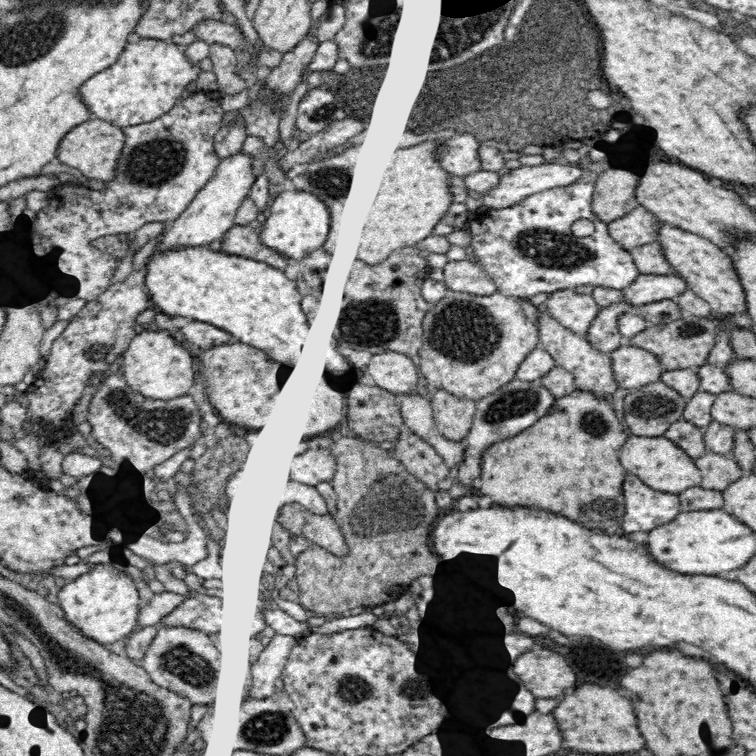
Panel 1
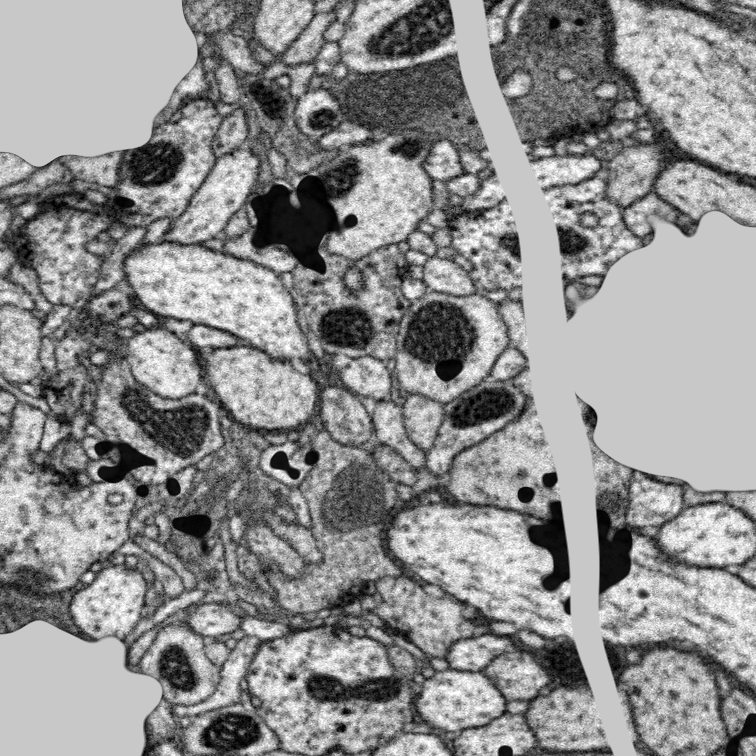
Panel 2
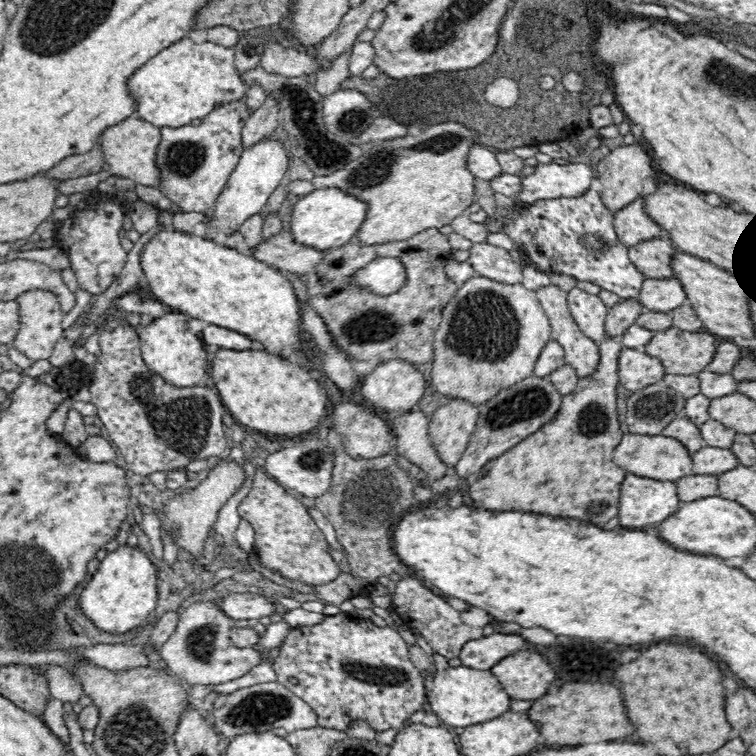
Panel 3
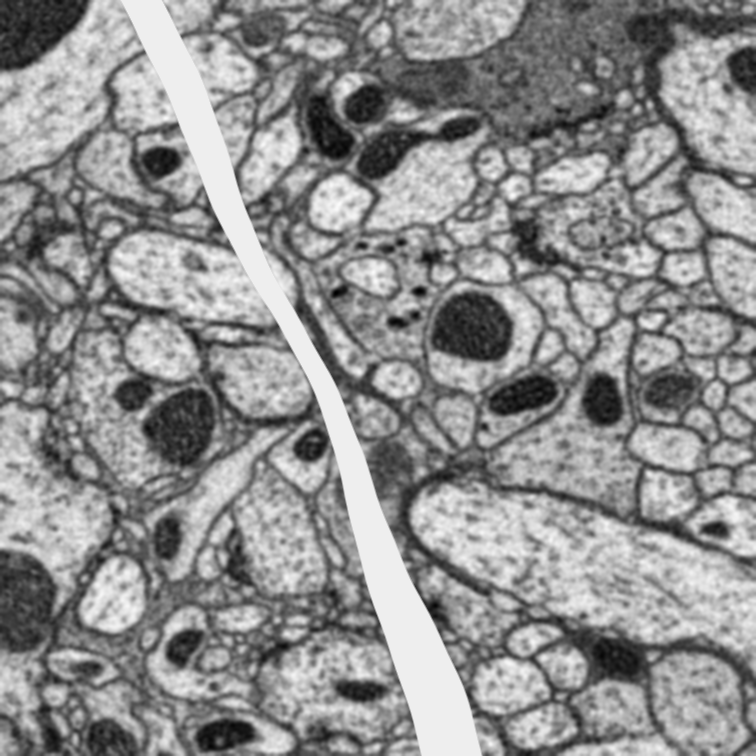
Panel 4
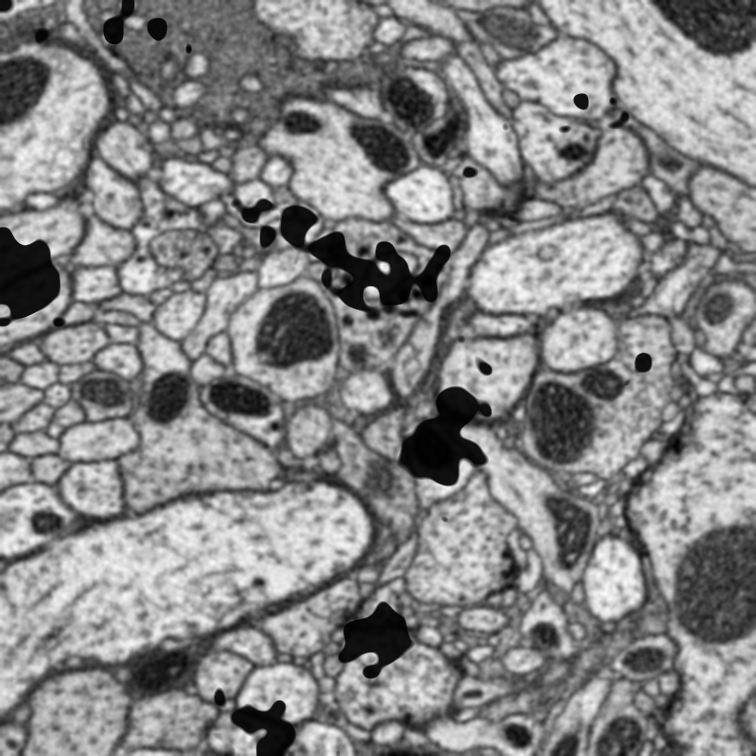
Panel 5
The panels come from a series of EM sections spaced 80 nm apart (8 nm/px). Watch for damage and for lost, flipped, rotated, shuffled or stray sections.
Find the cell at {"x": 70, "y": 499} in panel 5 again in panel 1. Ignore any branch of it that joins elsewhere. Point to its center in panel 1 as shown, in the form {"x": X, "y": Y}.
{"x": 646, "y": 509}

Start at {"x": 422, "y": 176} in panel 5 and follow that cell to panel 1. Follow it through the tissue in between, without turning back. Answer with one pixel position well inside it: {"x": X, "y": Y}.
{"x": 298, "y": 222}

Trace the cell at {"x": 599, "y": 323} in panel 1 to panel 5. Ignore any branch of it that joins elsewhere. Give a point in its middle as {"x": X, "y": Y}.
{"x": 138, "y": 306}

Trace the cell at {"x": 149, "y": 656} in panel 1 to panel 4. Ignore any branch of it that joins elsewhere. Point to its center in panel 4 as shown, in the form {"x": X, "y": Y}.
{"x": 171, "y": 663}

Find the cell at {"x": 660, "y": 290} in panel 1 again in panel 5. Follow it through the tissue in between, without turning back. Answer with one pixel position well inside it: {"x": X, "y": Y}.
{"x": 93, "y": 286}

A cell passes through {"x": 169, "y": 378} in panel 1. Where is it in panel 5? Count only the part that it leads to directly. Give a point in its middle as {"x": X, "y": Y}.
{"x": 585, "y": 338}

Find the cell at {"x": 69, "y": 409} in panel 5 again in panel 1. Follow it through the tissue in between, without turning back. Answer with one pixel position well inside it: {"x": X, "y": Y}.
{"x": 688, "y": 437}

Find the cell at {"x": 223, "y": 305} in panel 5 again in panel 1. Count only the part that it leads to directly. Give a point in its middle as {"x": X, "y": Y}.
{"x": 593, "y": 370}

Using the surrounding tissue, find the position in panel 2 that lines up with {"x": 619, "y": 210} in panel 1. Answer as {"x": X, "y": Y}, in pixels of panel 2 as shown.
{"x": 628, "y": 202}

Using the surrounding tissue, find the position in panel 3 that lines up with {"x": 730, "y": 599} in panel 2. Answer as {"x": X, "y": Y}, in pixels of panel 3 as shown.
{"x": 728, "y": 592}

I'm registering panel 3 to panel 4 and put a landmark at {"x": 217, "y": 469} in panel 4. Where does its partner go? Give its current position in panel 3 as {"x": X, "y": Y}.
{"x": 219, "y": 467}

